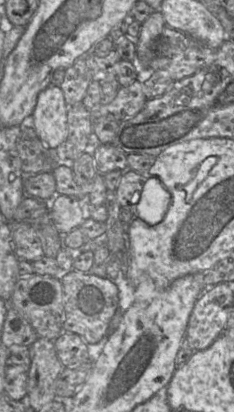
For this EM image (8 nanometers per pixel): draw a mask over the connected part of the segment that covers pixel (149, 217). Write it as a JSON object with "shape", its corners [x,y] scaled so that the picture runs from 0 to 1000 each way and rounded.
{"shape":[[[641,427],[585,493],[585,529],[637,546],[667,546],[705,527],[726,493],[722,464],[671,430]]]}

